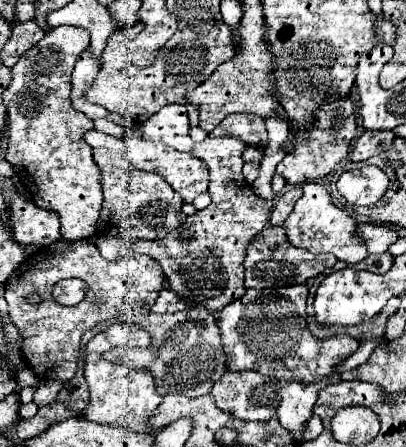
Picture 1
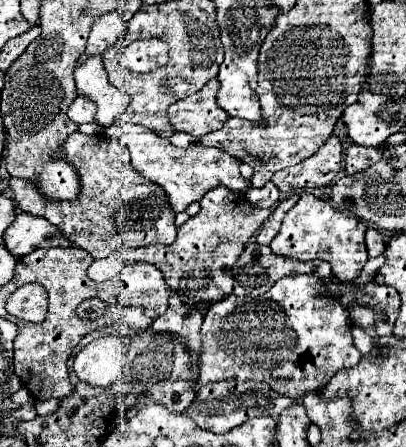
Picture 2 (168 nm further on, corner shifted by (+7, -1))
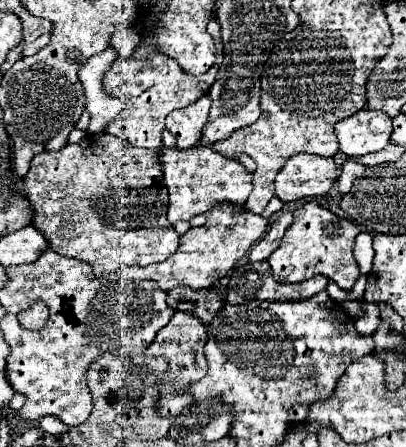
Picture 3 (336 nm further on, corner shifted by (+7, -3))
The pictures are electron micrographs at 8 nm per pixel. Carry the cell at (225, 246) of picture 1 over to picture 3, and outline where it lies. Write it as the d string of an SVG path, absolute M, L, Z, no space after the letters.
M223 201L221 205L215 205L213 209L209 209L205 213L205 219L207 219L207 223L203 227L191 227L185 235L181 235L179 247L169 259L165 259L161 263L151 263L147 267L139 267L139 265L123 267L115 273L105 273L99 279L101 281L109 281L109 279L153 279L153 281L157 281L157 285L163 291L169 291L169 289L179 287L179 285L191 287L195 291L211 289L249 251L249 247L253 247L253 243L263 237L267 225L269 225L265 217L255 215L255 213L247 211L243 205L235 205L235 203L229 203L229 201Z

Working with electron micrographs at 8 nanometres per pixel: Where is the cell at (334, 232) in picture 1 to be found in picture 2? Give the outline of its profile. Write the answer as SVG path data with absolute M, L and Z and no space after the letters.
M303 193L301 199L297 201L297 205L285 215L285 219L281 223L281 231L275 235L275 239L271 241L269 247L273 253L291 257L297 261L323 259L323 261L331 263L333 275L343 283L353 281L361 273L361 269L367 261L365 225L355 217L343 215L341 211L333 209L329 203L325 203L323 199L319 199L311 193Z

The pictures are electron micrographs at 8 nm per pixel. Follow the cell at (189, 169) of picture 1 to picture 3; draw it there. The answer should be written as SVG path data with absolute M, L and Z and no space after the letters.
M203 145L189 149L163 147L159 153L159 161L163 165L163 181L169 191L167 219L171 223L205 213L219 201L243 205L251 193L251 173L239 161L215 153L211 147Z

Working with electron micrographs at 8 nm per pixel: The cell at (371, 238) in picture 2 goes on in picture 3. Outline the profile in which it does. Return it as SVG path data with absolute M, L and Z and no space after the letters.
M359 233L355 239L355 261L361 267L361 273L367 275L371 271L371 263L375 257L375 249L373 249L373 235L371 233Z

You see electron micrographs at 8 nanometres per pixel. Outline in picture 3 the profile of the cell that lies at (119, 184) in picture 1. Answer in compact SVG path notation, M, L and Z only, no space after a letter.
M97 133L97 135L85 135L87 139L81 139L79 143L67 143L63 149L59 151L45 151L39 153L37 157L33 157L29 173L23 179L23 193L33 209L33 225L47 237L49 247L53 251L57 251L59 255L65 257L75 257L75 259L83 259L93 267L93 273L99 277L103 273L111 273L117 271L121 267L127 265L149 265L149 263L157 263L157 261L165 261L179 245L179 233L173 229L173 225L167 221L167 189L163 185L163 177L161 177L161 163L157 161L157 149L137 149L133 145L129 145L129 141L111 135L111 133Z

